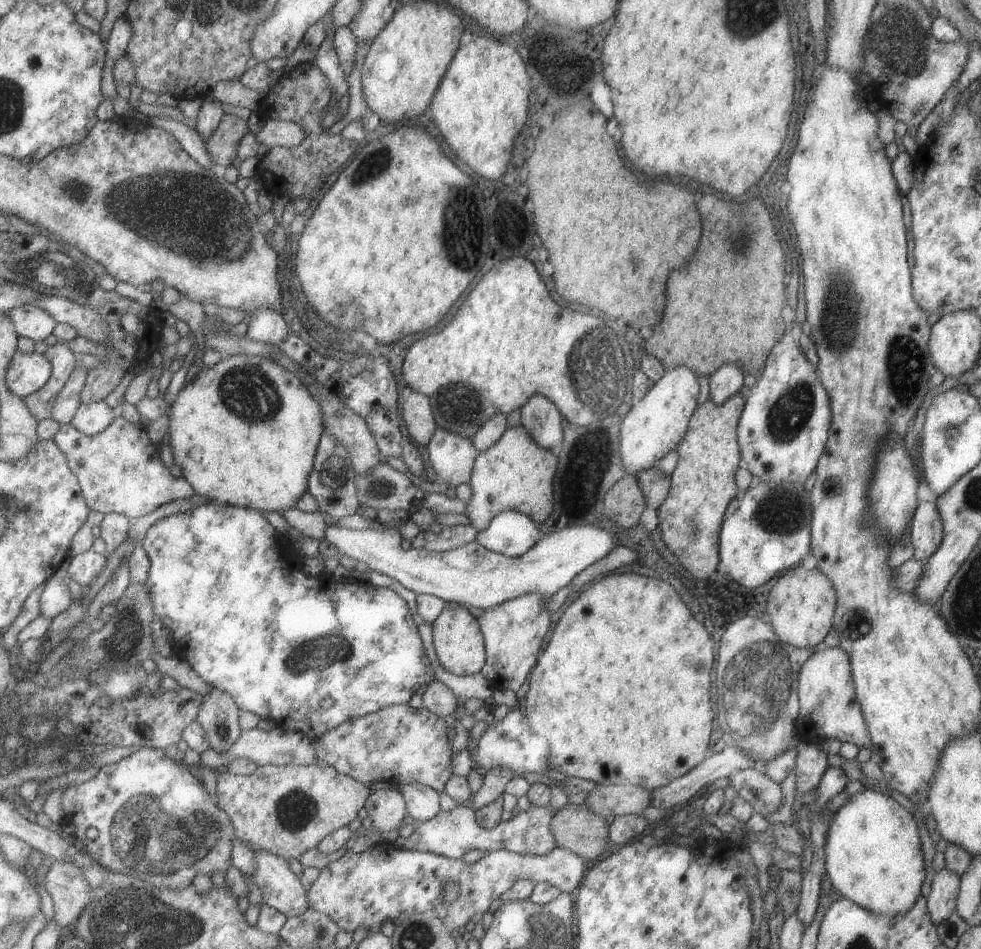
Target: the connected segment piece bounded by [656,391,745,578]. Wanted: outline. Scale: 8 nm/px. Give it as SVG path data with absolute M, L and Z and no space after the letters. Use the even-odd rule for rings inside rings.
M739 391L729 396L721 406L715 406L708 398L695 408L683 440L673 448L679 460L671 472L667 496L656 508L658 527L666 548L695 578L707 578L719 562L719 530L725 508L737 494L733 476L742 464L736 432L744 407Z

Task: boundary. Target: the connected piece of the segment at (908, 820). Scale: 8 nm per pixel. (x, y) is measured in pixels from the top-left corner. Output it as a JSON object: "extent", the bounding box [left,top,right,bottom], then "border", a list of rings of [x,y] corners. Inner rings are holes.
{"extent":[825,790,925,915],"border":[[[874,790],[850,796],[834,814],[826,833],[825,873],[835,891],[875,915],[908,912],[921,895],[925,878],[915,817],[889,795]]]}

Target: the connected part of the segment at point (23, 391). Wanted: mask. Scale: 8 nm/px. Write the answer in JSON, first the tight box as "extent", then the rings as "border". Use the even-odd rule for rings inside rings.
{"extent":[8,354,53,399],"border":[[[18,354],[8,373],[8,384],[19,396],[27,399],[46,387],[53,377],[52,362],[45,354]]]}

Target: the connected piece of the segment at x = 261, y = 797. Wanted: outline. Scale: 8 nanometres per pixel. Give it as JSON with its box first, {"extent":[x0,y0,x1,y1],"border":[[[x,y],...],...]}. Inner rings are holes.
{"extent":[216,762,372,862],"border":[[[325,762],[296,766],[269,764],[259,767],[250,776],[235,775],[224,769],[218,776],[216,787],[216,801],[231,818],[236,836],[255,852],[266,849],[289,862],[299,859],[309,850],[318,848],[327,836],[351,824],[368,804],[369,796],[372,796],[369,785],[340,774]]]}

